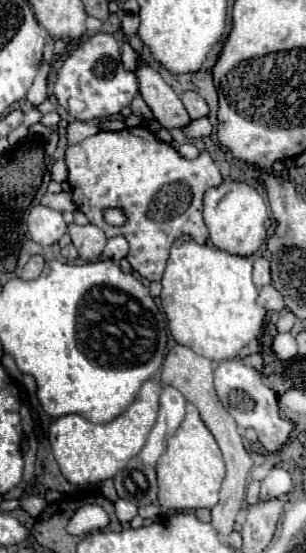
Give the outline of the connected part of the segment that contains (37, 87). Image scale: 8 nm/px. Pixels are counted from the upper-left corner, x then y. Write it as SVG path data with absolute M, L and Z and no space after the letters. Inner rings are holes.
M41 63L39 65L39 71L37 71L37 77L27 93L27 99L33 103L33 105L39 105L47 95L45 95L45 87L47 87L47 75L49 75L49 65L47 63Z

